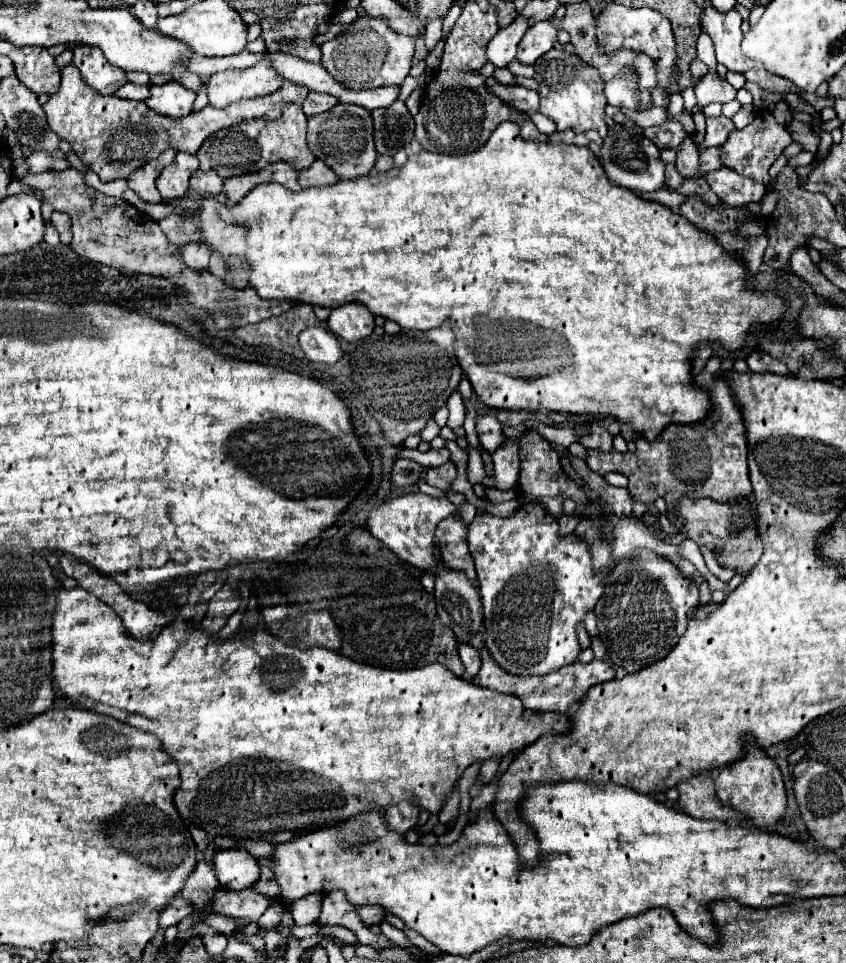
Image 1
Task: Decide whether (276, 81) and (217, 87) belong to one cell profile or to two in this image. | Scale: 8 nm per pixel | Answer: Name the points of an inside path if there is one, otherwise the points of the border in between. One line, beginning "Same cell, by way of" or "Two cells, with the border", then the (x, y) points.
Same cell, by way of (264, 84)

